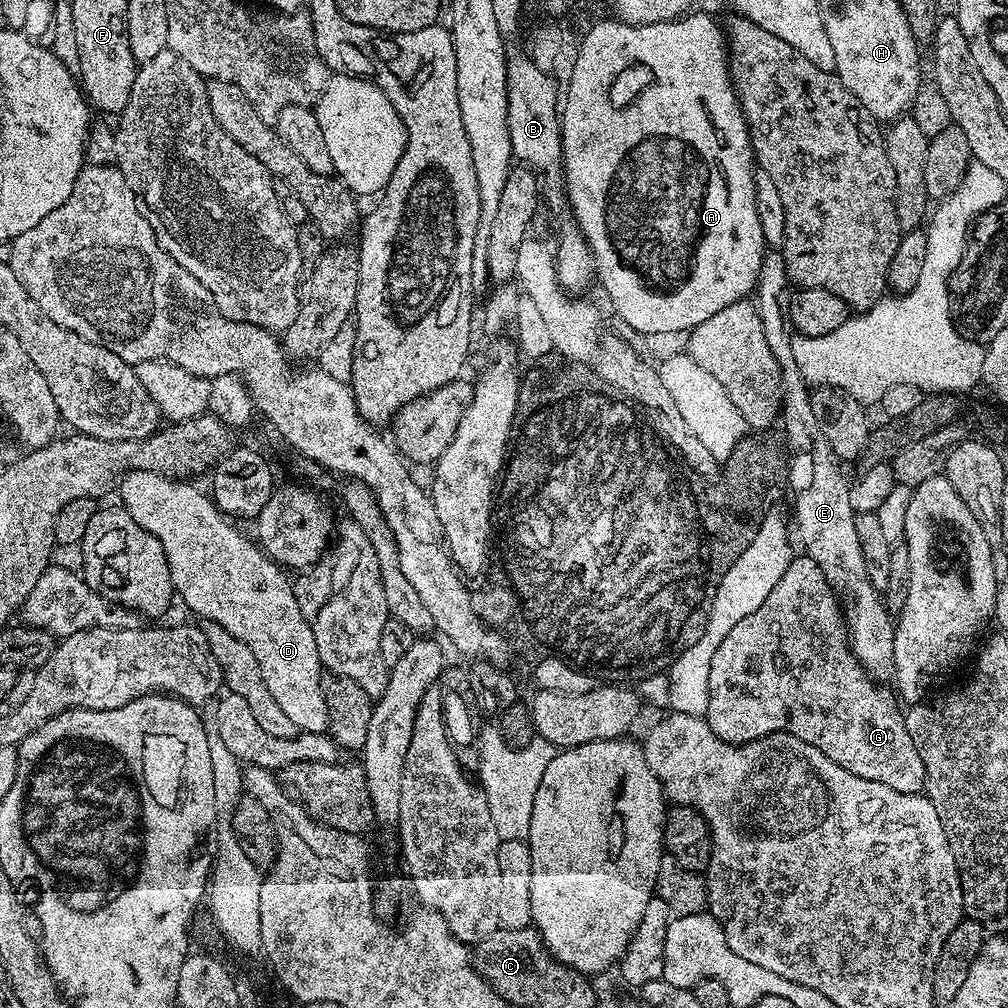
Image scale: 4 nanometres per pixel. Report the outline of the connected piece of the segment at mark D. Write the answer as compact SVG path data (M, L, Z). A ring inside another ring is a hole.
M125 472L119 485L119 503L134 518L134 522L142 526L142 530L154 534L158 542L162 542L175 591L179 599L180 596L184 599L185 606L205 616L205 621L225 628L234 639L252 647L262 678L266 678L266 687L270 694L274 694L274 702L282 706L286 718L290 718L290 722L294 722L300 732L327 732L328 711L320 685L322 665L318 658L318 646L314 646L314 634L306 618L302 618L302 610L296 601L296 589L289 573L255 539L247 540L239 532L232 525L235 523L217 508L216 501L207 491L199 492L194 485L192 482L172 480L157 472Z

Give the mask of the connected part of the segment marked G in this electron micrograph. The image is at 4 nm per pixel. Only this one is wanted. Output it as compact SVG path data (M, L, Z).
M796 554L793 555L790 566L786 566L786 574L778 578L778 586L774 586L774 590L766 594L766 602L762 602L762 606L758 606L754 614L746 614L746 618L742 618L742 622L738 622L738 626L734 626L734 630L730 630L730 634L726 634L722 642L718 642L718 650L714 650L714 659L710 662L710 706L706 719L713 734L728 744L745 744L762 738L769 732L788 732L794 738L802 738L802 742L822 750L826 758L838 762L842 770L850 770L850 774L858 778L870 778L870 782L882 782L882 786L890 786L890 790L898 790L902 794L923 793L928 782L926 766L922 766L918 746L914 746L914 738L910 738L910 730L906 730L904 725L904 712L897 693L891 687L890 689L884 687L888 686L877 683L856 660L856 655L850 647L841 601L832 585L828 583L828 579L824 577L818 562L810 559L807 554Z

